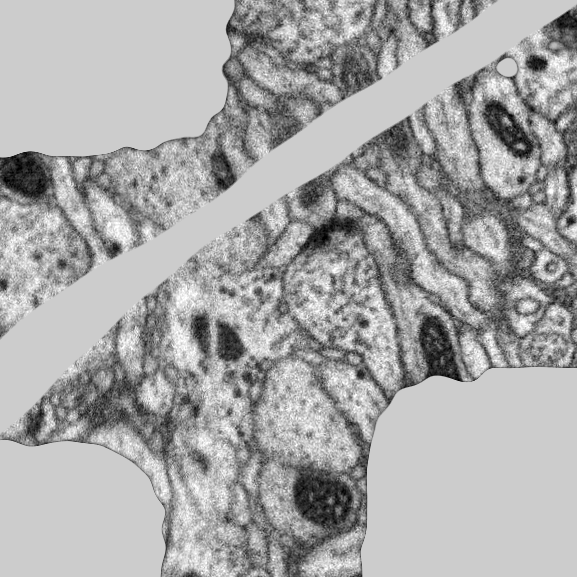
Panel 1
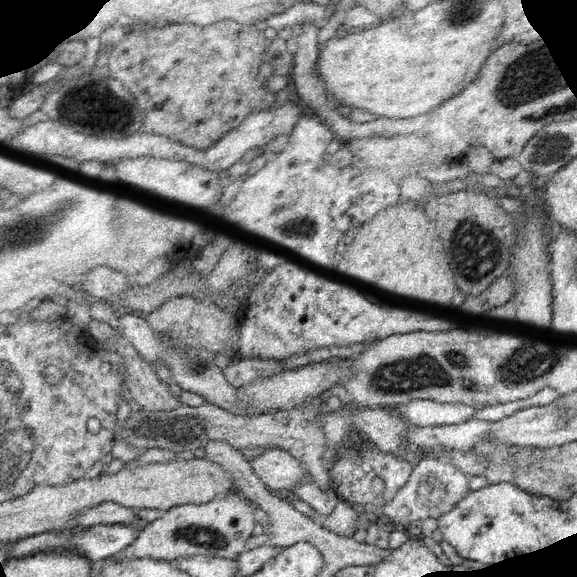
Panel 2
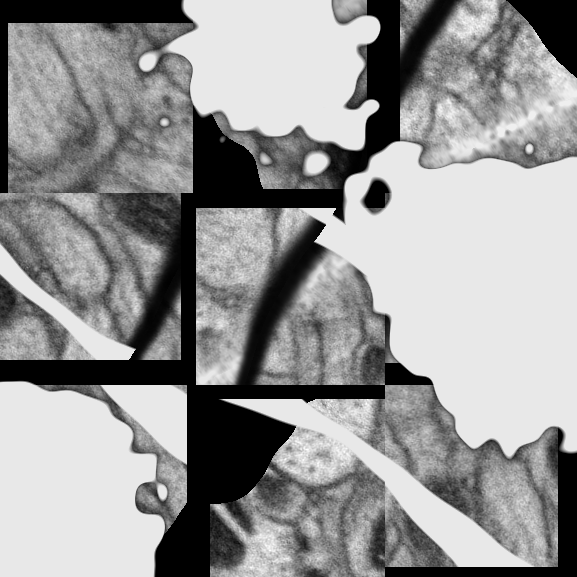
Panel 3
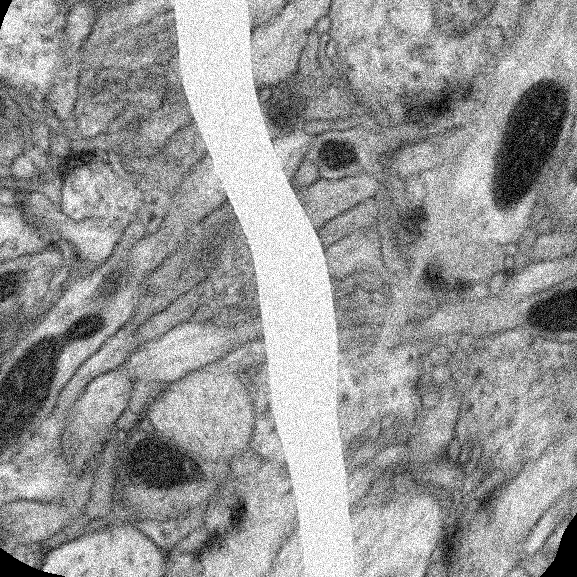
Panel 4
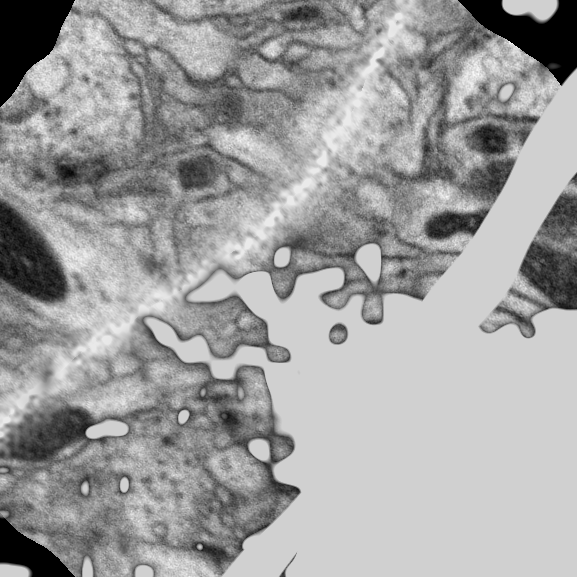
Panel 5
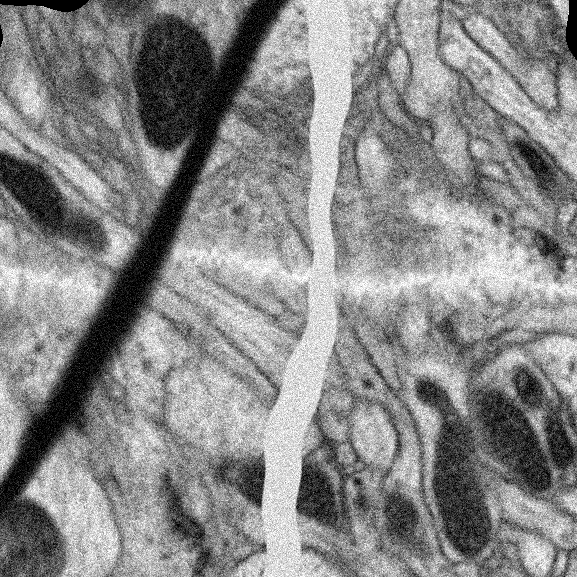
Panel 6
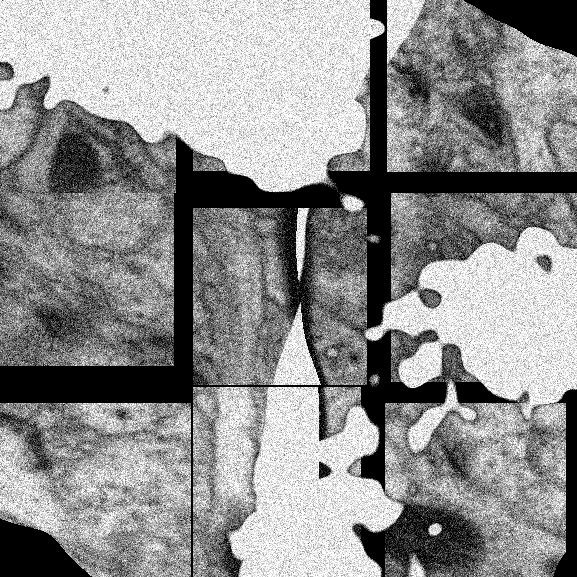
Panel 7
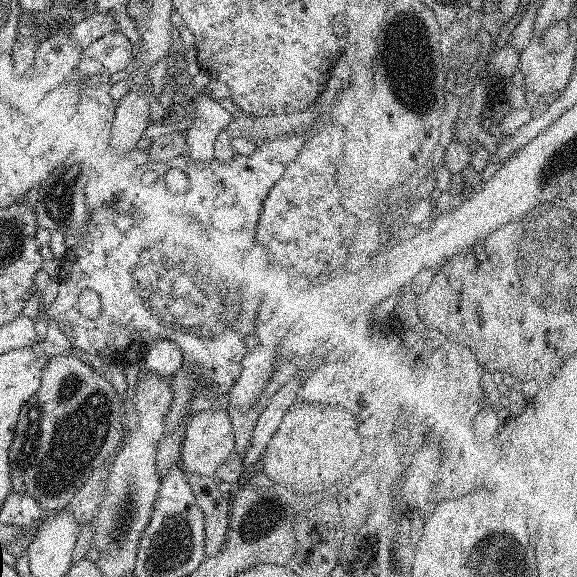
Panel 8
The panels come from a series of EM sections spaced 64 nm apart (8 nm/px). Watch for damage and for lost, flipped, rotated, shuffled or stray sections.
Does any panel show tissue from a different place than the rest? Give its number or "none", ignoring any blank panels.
none

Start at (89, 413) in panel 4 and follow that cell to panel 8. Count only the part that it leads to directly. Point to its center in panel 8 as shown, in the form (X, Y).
(209, 441)

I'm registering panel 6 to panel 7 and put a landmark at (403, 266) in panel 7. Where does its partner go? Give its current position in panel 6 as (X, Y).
(367, 187)

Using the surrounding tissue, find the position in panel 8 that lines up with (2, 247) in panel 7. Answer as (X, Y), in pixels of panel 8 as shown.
(393, 512)

